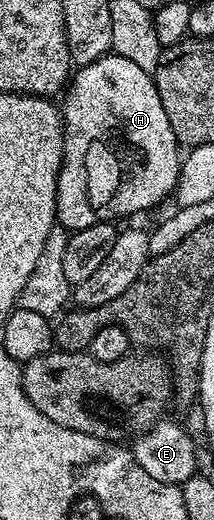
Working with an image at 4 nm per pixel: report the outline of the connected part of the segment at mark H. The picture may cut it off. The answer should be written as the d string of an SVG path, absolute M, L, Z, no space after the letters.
M117 54L101 56L96 62L83 64L73 73L68 87L65 89L66 105L61 105L62 113L62 137L64 138L64 150L62 151L62 169L58 175L58 193L56 194L56 220L61 227L75 232L84 230L84 226L93 224L105 224L115 222L122 217L137 217L137 212L146 212L154 208L166 195L168 197L175 191L178 182L178 174L181 170L183 157L180 153L180 145L176 134L172 134L172 122L168 122L168 114L164 110L164 102L160 98L158 88L154 84L154 77L149 72L140 70L136 62L128 62L128 58Z

